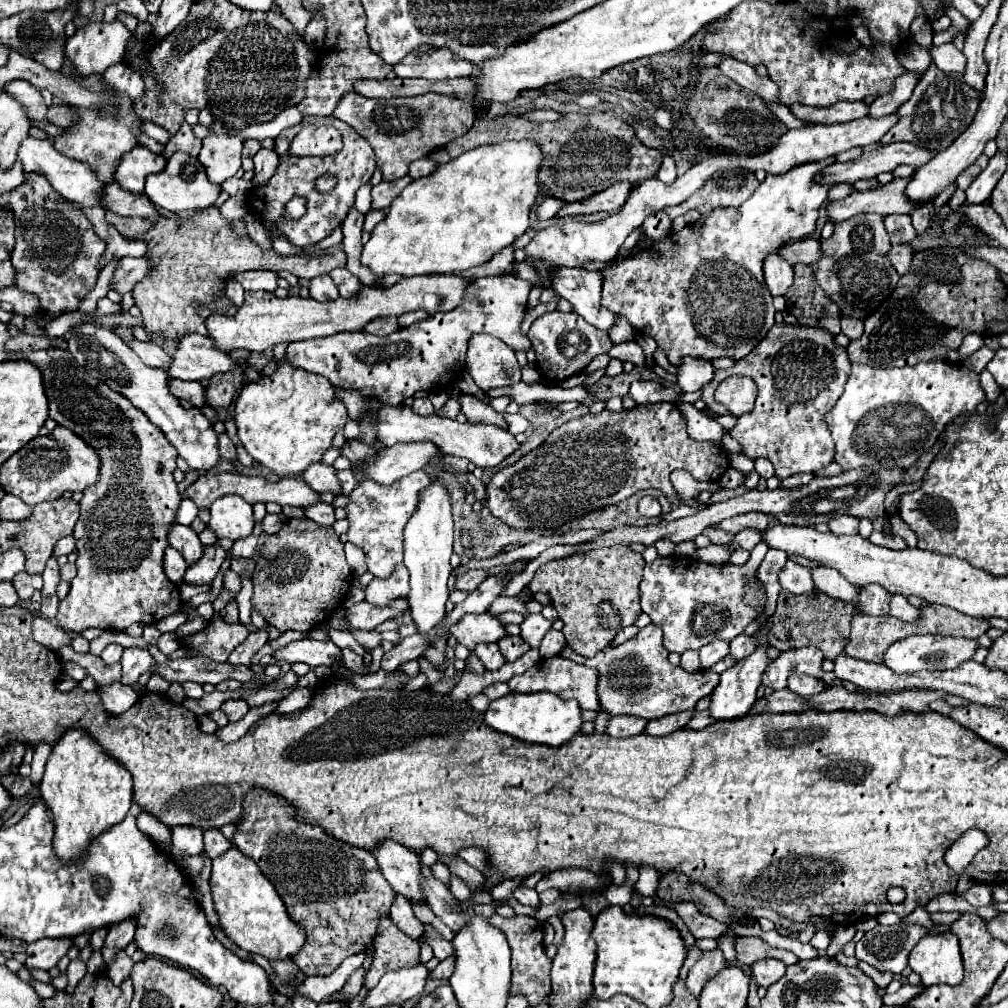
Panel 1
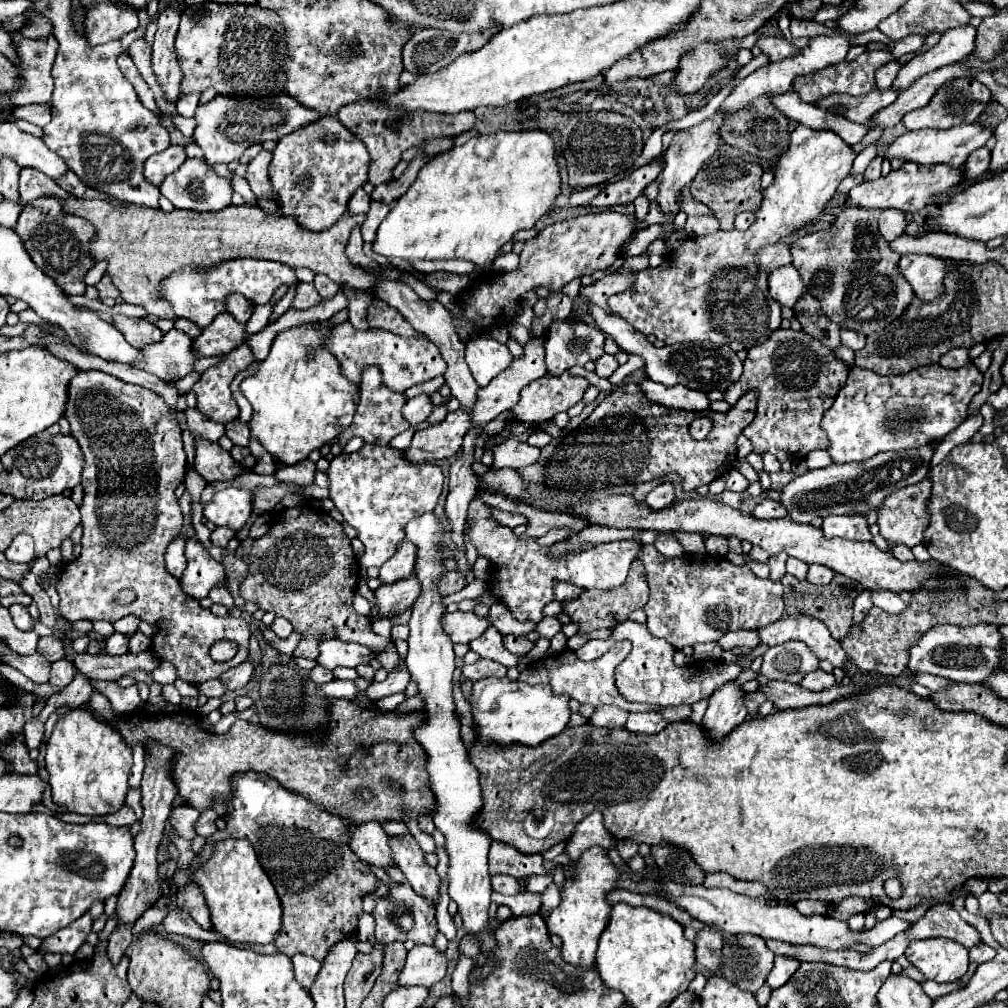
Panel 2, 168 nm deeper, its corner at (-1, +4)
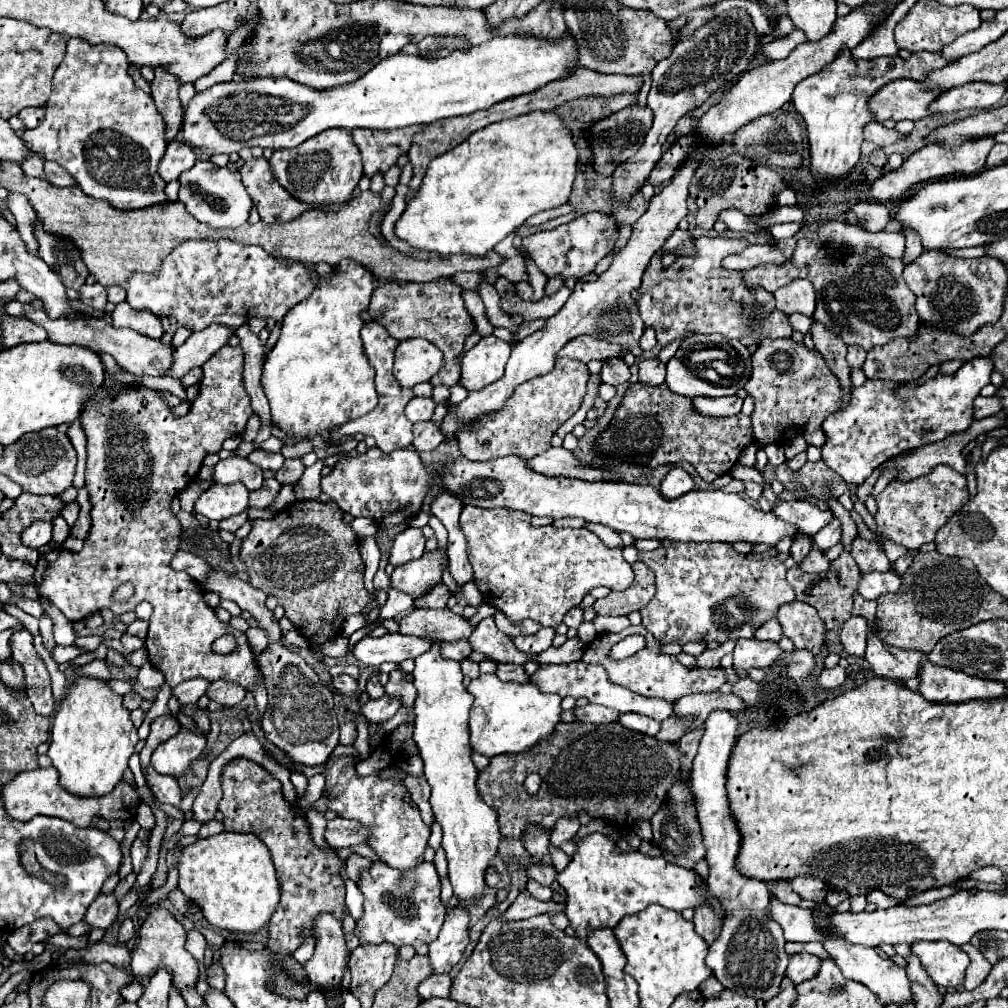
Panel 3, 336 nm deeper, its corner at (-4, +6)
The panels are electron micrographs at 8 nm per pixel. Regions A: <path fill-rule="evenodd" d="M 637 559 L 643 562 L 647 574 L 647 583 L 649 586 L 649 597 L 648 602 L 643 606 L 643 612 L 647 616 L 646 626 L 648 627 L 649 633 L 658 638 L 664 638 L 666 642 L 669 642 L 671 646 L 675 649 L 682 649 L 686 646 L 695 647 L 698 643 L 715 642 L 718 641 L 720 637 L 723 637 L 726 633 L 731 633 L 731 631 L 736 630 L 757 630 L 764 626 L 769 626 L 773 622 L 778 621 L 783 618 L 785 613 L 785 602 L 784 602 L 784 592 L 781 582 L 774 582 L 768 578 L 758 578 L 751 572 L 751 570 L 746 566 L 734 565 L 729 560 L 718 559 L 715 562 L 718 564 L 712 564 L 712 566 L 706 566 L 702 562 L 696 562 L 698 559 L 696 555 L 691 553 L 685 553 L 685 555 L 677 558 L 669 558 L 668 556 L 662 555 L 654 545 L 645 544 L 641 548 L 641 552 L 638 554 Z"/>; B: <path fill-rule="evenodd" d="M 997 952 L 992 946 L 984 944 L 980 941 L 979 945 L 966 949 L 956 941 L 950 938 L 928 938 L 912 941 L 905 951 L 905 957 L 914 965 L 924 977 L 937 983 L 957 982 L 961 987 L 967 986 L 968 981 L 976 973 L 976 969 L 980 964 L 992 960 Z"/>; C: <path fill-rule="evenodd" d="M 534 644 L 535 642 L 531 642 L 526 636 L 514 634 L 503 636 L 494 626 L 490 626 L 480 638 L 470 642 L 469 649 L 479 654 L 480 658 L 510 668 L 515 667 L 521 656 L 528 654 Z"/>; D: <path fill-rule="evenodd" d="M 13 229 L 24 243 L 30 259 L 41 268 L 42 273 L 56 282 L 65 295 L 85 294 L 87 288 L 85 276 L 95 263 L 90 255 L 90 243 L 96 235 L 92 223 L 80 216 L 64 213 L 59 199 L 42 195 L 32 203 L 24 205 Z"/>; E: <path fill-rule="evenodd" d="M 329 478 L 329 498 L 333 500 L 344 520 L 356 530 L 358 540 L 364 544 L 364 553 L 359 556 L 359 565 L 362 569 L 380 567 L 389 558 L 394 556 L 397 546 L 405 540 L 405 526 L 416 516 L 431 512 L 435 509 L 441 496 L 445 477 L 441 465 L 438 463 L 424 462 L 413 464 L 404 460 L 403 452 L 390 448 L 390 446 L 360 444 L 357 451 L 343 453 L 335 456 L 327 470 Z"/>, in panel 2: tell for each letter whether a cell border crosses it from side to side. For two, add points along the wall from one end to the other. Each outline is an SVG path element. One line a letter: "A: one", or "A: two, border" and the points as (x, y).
A: one
B: two, border (968, 949), (968, 967), (959, 981)
C: two, border (503, 636), (503, 645), (519, 658)
D: one
E: one

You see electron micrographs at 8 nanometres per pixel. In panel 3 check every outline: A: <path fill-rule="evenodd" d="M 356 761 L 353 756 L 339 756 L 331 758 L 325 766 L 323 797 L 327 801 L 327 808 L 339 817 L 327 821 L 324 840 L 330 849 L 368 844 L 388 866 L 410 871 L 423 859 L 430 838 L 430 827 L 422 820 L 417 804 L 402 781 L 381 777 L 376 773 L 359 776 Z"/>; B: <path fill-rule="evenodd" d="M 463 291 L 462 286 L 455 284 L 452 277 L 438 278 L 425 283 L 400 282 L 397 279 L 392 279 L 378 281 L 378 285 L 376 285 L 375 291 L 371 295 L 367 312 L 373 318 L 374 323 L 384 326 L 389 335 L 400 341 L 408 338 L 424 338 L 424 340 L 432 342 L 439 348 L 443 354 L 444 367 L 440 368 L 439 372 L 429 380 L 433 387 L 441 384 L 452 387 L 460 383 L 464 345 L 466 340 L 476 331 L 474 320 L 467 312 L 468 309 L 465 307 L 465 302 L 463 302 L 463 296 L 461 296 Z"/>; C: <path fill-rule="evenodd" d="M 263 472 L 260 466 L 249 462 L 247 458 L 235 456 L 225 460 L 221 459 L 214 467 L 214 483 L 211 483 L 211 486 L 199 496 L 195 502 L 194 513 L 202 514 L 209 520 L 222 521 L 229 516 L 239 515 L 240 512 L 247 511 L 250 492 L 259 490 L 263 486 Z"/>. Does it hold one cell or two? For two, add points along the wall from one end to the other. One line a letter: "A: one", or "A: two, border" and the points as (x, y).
A: two, border (339, 817), (356, 819), (367, 831), (367, 843)
B: one
C: two, border (214, 483), (240, 482), (249, 492)

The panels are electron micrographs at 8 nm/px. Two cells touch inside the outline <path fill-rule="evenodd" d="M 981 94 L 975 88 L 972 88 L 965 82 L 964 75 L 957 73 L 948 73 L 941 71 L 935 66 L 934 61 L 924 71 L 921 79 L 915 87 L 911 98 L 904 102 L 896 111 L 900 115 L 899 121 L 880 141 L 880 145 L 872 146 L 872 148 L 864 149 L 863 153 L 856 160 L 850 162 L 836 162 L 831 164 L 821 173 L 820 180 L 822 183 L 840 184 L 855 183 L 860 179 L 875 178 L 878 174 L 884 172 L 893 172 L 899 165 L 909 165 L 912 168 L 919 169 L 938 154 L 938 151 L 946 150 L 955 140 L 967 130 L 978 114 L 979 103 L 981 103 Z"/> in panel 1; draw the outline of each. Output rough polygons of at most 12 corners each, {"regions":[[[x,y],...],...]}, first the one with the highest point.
{"regions":[[[934,61],[880,141],[943,151],[981,94]],[[910,142],[864,149],[856,160],[836,162],[822,183],[855,183],[919,169],[938,154]]]}

